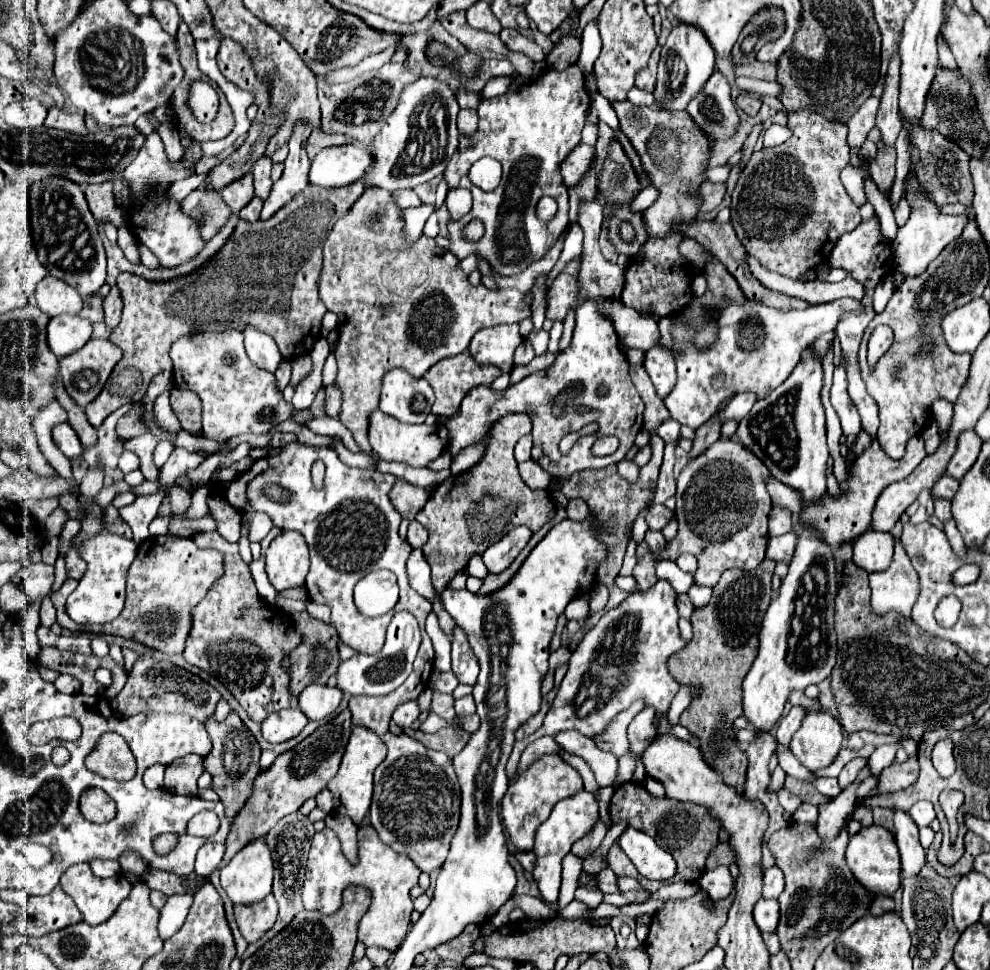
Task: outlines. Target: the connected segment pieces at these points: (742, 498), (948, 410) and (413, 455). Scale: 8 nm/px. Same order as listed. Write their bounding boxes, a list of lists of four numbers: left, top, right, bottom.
[[632,439,772,591],[932,399,952,435],[370,411,448,467]]

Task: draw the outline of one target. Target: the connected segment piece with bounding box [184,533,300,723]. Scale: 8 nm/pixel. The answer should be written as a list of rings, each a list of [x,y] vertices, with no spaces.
[[[200,533],[192,539],[198,547],[218,549],[224,555],[224,575],[210,587],[206,597],[192,611],[194,623],[192,635],[188,635],[184,659],[190,665],[216,675],[256,723],[262,723],[268,717],[272,705],[274,709],[298,707],[298,699],[288,691],[290,677],[282,673],[280,665],[282,657],[300,643],[300,635],[296,633],[292,621],[284,621],[284,613],[278,607],[270,607],[256,597],[250,567],[242,561],[238,545],[228,543],[218,533]]]

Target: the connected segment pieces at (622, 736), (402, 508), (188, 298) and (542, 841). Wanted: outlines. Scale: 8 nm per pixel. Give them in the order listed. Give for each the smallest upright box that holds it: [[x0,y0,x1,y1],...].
[[594,701,644,757],[390,479,428,519],[84,181,364,427],[534,791,598,903]]

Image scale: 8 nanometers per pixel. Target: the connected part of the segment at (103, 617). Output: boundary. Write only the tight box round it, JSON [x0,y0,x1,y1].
[65,529,138,625]

